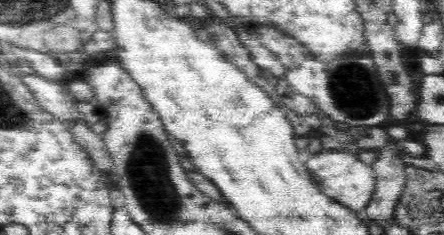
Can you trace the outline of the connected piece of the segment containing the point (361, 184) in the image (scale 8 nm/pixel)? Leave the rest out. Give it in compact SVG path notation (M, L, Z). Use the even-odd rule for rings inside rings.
M337 149L321 150L311 156L306 155L303 162L317 186L321 188L321 192L325 192L329 198L349 206L355 212L361 211L371 202L373 192L375 192L375 172L371 166L364 164L353 152Z

